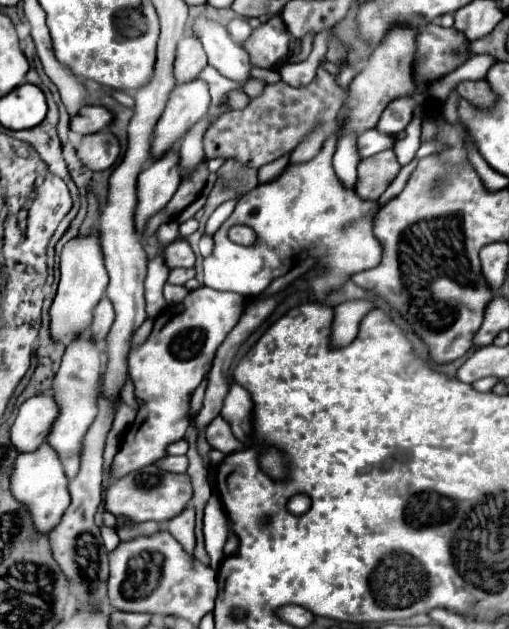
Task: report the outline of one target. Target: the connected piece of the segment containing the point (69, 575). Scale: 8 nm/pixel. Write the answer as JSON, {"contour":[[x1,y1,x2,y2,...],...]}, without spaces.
{"contour":[[102,395,98,397,98,405,100,405,98,419,94,427,90,427,90,431,86,433,86,447,82,453,80,473,76,475,74,481,70,481,70,487,68,487,72,495,72,503,66,509,60,525,48,535,52,557,62,567,62,573,66,575,66,579,72,583,72,597,76,599,78,607,86,607,86,609,98,609,106,605,106,579,108,579,108,553,106,553,100,529,94,525,94,515,98,511,98,505,102,503,102,495,100,495,102,451,104,451,106,435,110,431,106,423,102,423,102,419,106,419,106,401,102,399]]}

